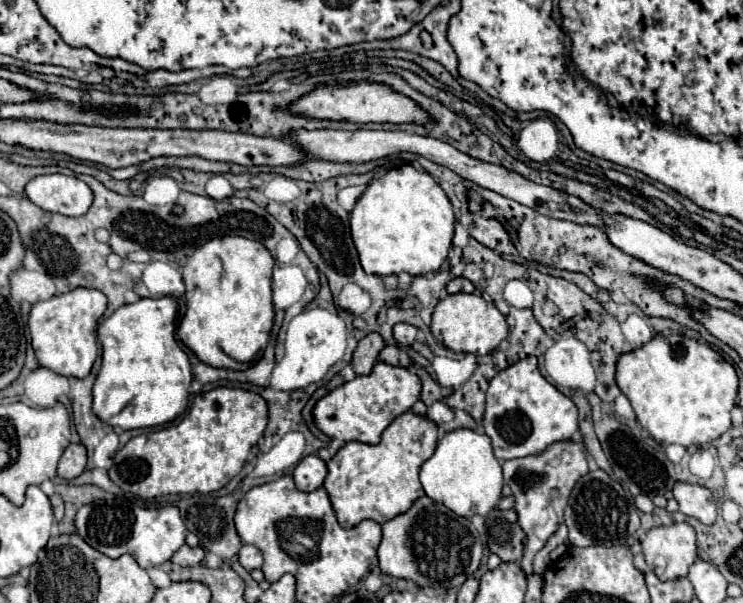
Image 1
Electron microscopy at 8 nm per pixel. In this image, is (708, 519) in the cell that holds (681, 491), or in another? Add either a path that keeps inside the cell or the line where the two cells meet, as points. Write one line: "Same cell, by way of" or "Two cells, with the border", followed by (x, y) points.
Same cell, by way of (695, 503)

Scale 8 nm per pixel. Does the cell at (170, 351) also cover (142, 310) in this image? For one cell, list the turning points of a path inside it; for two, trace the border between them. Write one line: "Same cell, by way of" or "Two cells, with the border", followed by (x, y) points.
Same cell, by way of (168, 345), (161, 333)

